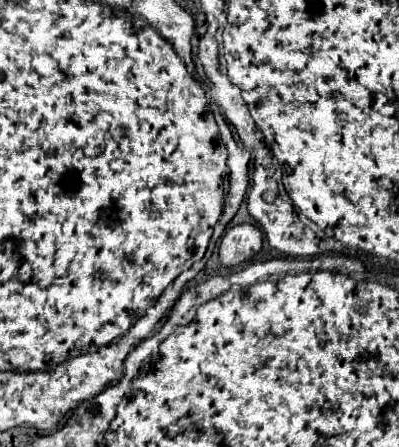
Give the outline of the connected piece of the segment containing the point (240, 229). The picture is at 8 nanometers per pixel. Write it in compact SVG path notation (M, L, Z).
M238 224L230 228L220 242L220 264L226 268L240 266L252 260L262 248L262 234L252 224Z

